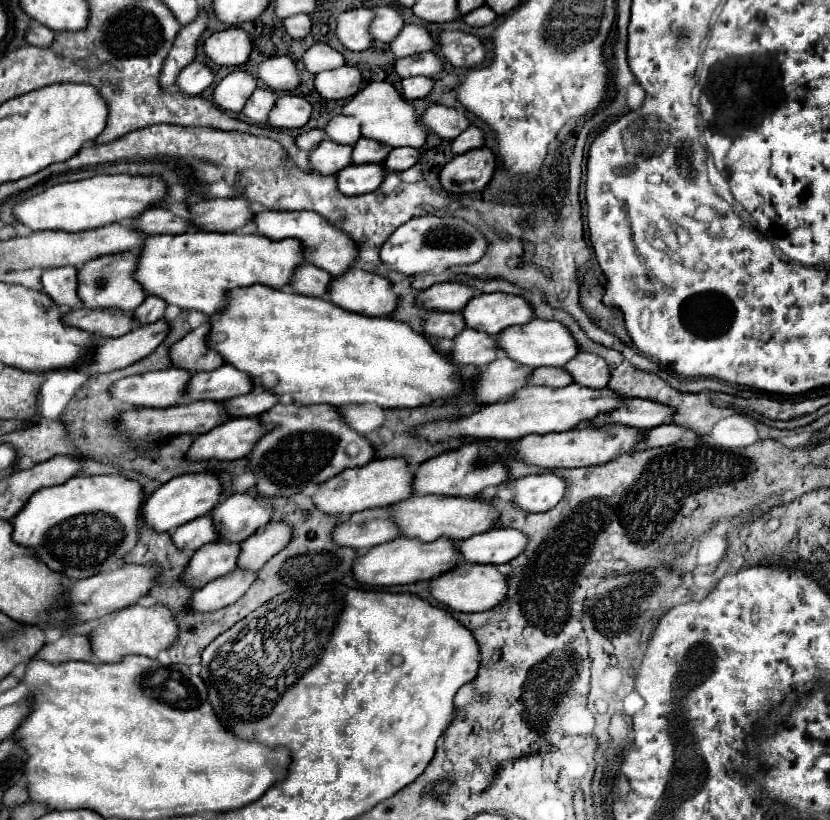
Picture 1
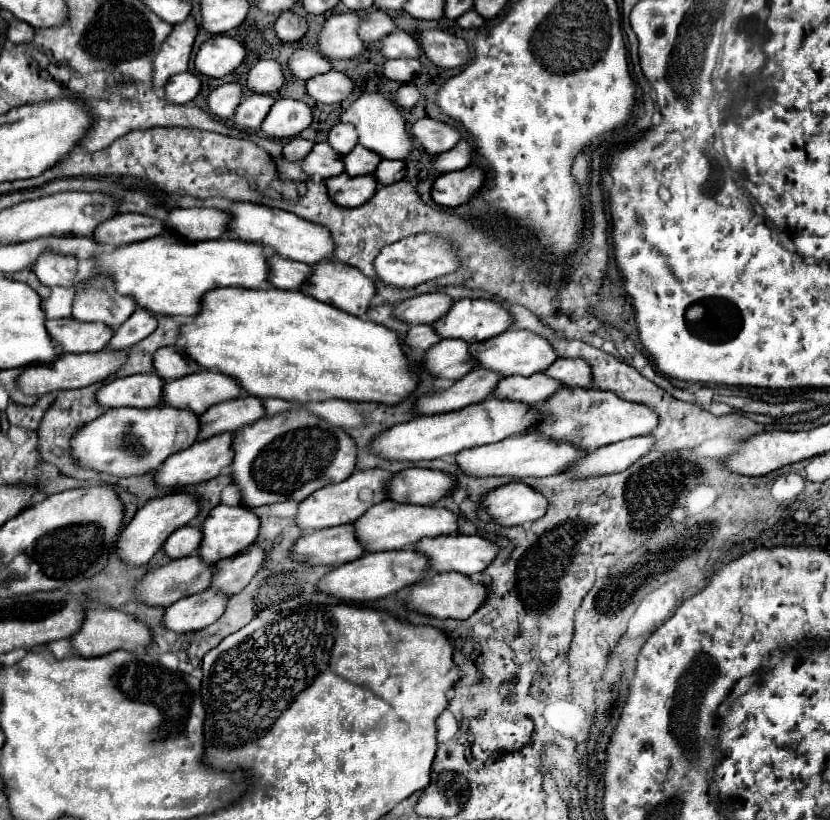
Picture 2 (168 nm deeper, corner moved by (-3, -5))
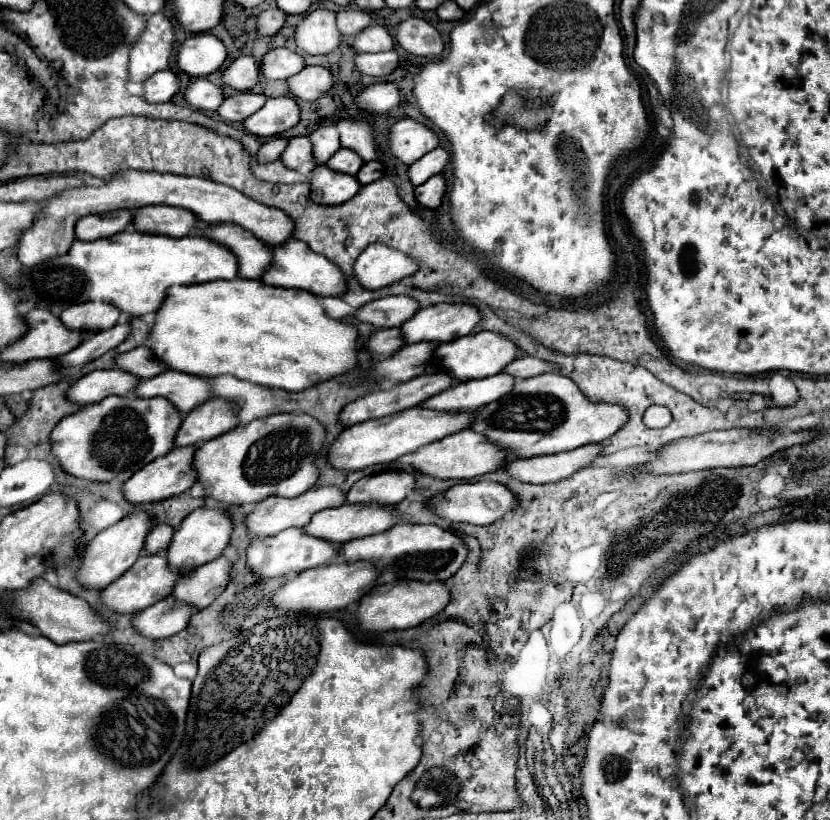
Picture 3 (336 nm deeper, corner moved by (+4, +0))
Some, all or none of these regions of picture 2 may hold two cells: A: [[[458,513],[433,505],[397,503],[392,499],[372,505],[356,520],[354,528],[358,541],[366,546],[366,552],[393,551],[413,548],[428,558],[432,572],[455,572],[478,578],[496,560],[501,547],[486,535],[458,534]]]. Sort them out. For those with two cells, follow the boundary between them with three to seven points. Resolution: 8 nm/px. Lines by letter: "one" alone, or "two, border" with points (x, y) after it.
A: two, border (457, 534), (424, 537), (414, 548)

